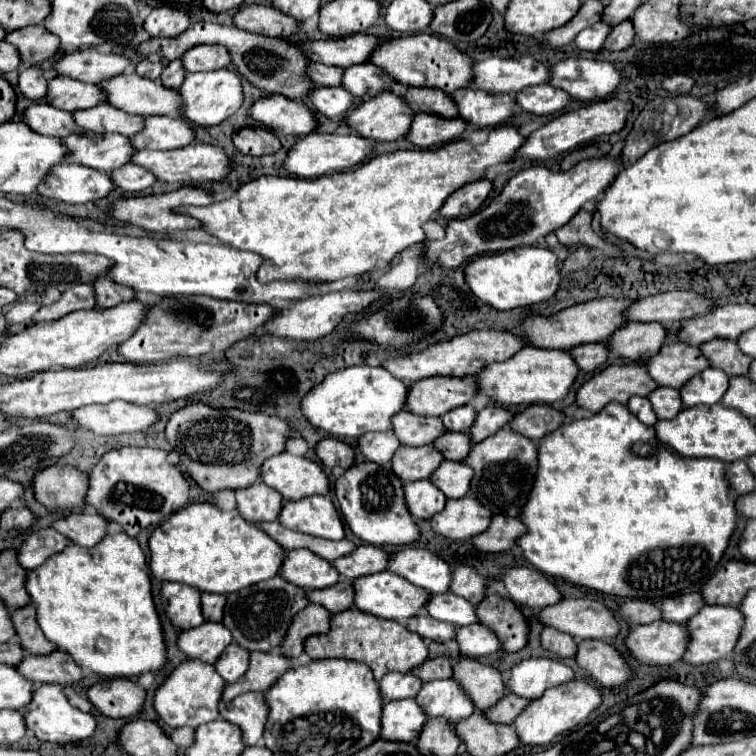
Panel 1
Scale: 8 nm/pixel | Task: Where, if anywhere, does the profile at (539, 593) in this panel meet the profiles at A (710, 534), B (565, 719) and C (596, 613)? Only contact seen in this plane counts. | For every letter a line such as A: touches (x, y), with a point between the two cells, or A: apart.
A: touches (539, 570)
B: apart
C: touches (553, 604)

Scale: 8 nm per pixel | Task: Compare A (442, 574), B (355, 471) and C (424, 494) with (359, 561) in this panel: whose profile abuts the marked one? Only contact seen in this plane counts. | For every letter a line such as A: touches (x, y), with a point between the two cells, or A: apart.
A: touches (389, 560)
B: touches (377, 545)
C: apart

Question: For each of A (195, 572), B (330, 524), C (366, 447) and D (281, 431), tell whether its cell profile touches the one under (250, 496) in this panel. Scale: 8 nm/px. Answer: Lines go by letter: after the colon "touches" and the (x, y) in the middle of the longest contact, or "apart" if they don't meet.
A: touches (245, 517)
B: touches (280, 511)
C: apart
D: touches (248, 485)

